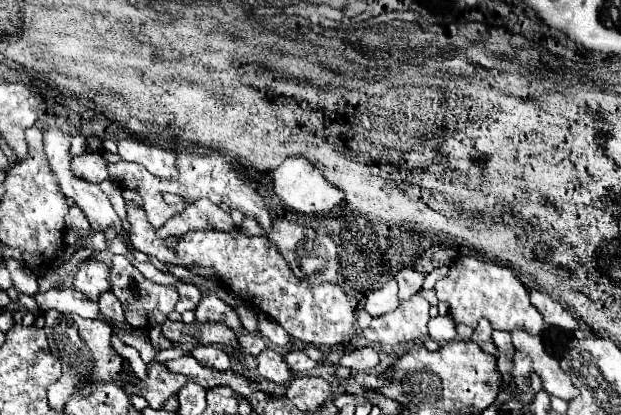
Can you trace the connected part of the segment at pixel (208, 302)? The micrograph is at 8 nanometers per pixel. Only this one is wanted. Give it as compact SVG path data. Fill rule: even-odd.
M203 295L201 297L201 301L199 301L197 309L195 309L195 319L199 323L205 323L205 321L225 323L233 331L239 331L241 329L241 323L239 323L237 313L227 303L223 303L221 299L217 299L215 295Z

